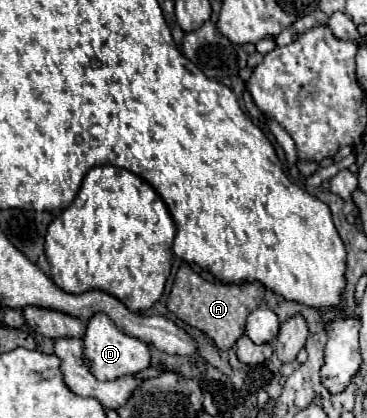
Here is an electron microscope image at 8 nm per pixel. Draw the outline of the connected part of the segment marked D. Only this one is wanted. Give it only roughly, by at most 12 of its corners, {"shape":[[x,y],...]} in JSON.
{"shape":[[99,312],[85,332],[85,360],[99,380],[139,374],[149,346]]}

